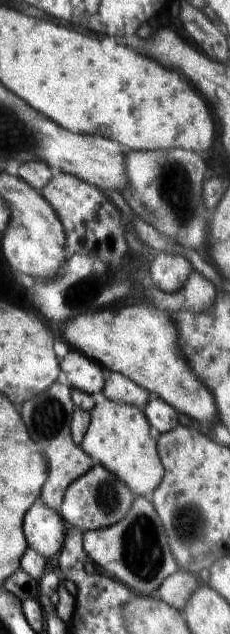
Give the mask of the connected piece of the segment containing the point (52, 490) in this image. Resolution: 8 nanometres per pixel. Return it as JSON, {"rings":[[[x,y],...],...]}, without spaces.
{"rings":[[[56,382],[46,392],[39,393],[21,407],[23,421],[27,421],[27,429],[31,429],[31,438],[39,443],[39,449],[49,459],[50,478],[42,489],[41,500],[50,509],[60,511],[65,493],[79,477],[90,472],[95,465],[94,459],[76,443],[71,434],[74,416],[73,391],[65,382]]]}

